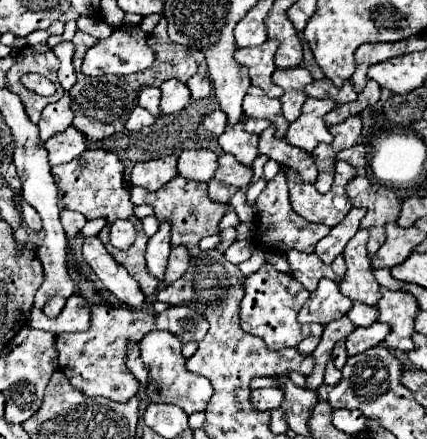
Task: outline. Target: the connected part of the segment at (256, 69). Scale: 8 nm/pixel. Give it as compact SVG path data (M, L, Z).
M268 39L258 47L244 47L236 51L236 61L246 65L250 69L250 79L252 85L262 87L266 95L270 97L280 97L282 89L272 85L272 73L276 71L274 65L274 53L278 49L278 41L276 39Z

